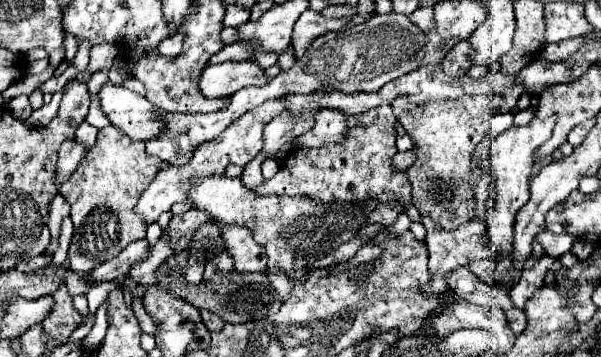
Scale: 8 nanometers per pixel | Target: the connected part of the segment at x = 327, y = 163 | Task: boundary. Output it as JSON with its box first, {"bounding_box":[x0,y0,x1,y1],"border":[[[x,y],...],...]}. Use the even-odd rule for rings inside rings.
{"bounding_box":[253,104,411,208],"border":[[[389,104],[349,116],[343,142],[319,148],[297,148],[283,160],[275,176],[263,180],[253,192],[259,196],[307,196],[321,204],[335,200],[363,202],[375,196],[381,202],[397,202],[407,208],[411,204],[411,184],[405,172],[395,172],[391,166],[391,158],[397,154],[395,124],[397,118]]]}

